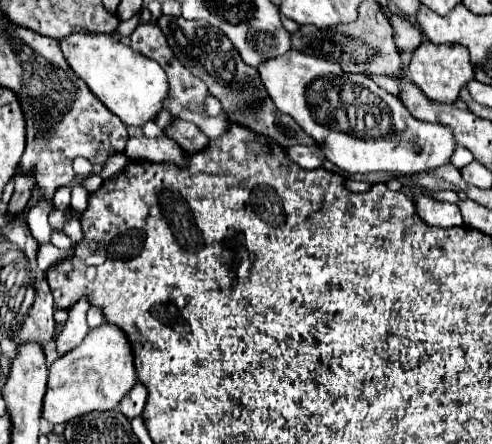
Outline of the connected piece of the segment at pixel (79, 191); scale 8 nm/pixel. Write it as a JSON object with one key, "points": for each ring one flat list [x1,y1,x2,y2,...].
{"points":[[78,185,78,187,74,187,72,189,72,209,76,209,76,211,84,211,86,207,88,207,88,191,82,187,82,185]]}

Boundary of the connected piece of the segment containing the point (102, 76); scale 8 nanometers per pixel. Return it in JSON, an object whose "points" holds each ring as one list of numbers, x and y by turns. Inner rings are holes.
{"points":[[70,35,60,41,66,61,74,73,86,81,90,91,126,125,144,127,164,109,170,85,164,69,154,61,122,45,114,35]]}

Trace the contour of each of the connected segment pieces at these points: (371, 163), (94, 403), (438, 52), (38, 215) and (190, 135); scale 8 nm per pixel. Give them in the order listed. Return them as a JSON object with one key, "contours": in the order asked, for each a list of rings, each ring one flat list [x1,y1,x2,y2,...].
{"contours":[[[294,49,282,57,266,59,266,63,258,67,258,71,276,107,282,113,290,115,318,143,318,147,322,147,322,153,326,159,330,159,332,163,336,163,342,171,350,175,376,173,376,171,416,175,416,173,446,165,454,153,456,143,448,127,414,119,396,95,384,91,366,75,342,73,342,69,336,63,330,63,326,59,316,59,314,55,306,55]],[[102,323,100,327,92,329,76,349,60,355,52,363,42,403,42,417,56,425,90,411,110,411,136,381,134,353,128,337,112,323]],[[428,39,418,47,418,51,412,53,412,61,408,65,408,75,416,87,422,89,422,93,436,103,456,103,460,89,474,79,474,69,470,67,468,51,462,45,434,45]],[[38,201,26,215,26,223,30,227,30,233,34,235,34,239,38,243,48,243,50,241,50,233,52,227,48,223,48,213,52,211,52,205,48,205,46,201]],[[176,119,174,125,170,129,166,129,170,137,174,137,188,153,196,153,198,149,202,151,210,141,206,135,202,135,200,127,196,127,194,123,188,123,188,121,180,121]]]}

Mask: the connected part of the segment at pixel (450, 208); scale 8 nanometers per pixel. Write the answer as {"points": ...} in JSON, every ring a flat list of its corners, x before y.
{"points":[[412,193,410,197,416,205,416,213,424,223,430,223,434,227,454,227,454,225,462,225,462,213,458,209,458,205,454,203,442,203,432,199,430,195,422,195,422,193]]}

